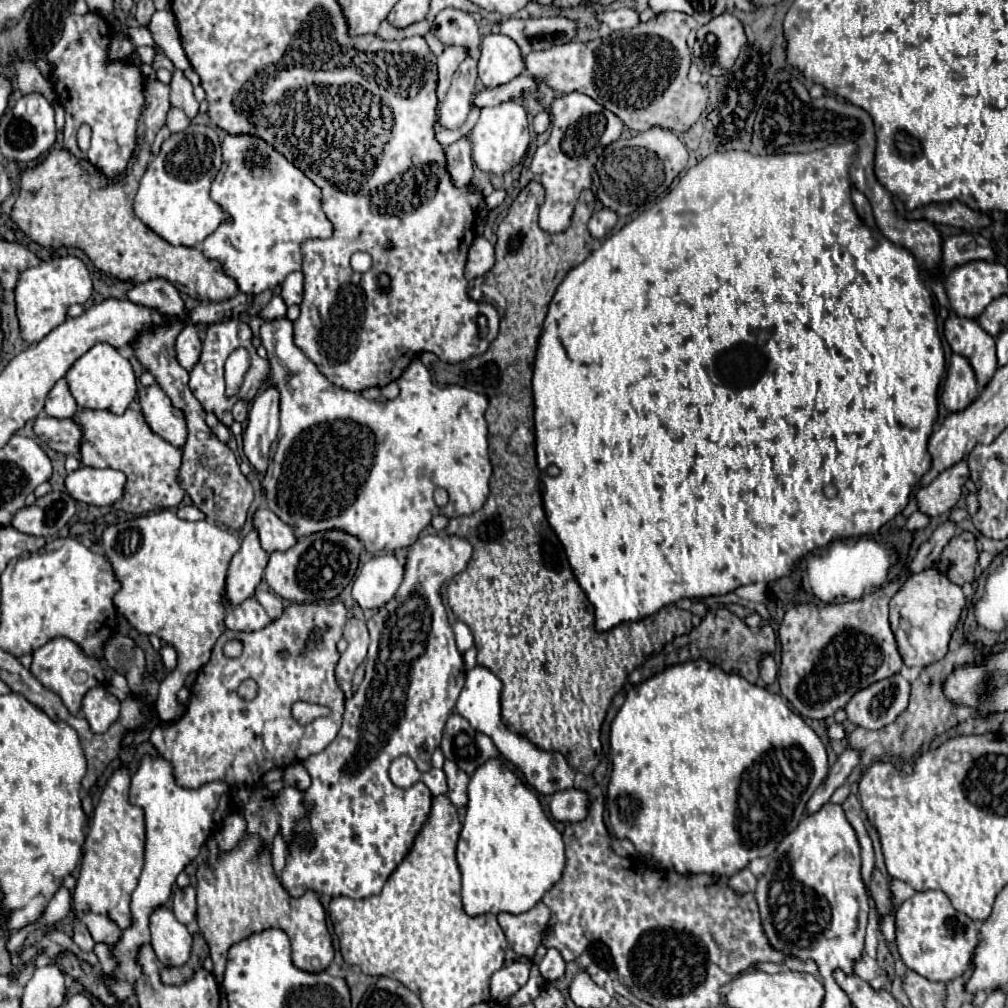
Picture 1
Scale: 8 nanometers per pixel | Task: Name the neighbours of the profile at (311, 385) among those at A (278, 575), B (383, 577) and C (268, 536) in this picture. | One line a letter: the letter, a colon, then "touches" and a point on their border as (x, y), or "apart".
A: touches (335, 529)
B: touches (384, 552)
C: touches (283, 521)

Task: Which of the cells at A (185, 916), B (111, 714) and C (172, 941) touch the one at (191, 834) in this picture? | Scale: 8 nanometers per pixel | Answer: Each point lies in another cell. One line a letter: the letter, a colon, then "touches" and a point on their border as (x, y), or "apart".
A: touches (171, 894)
B: apart
C: touches (148, 920)

